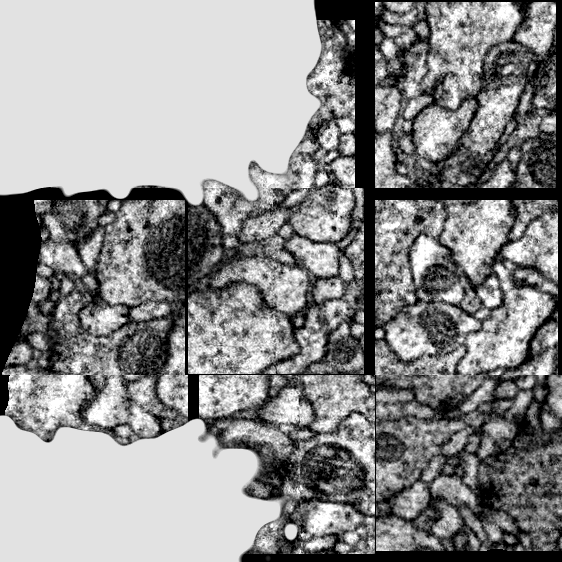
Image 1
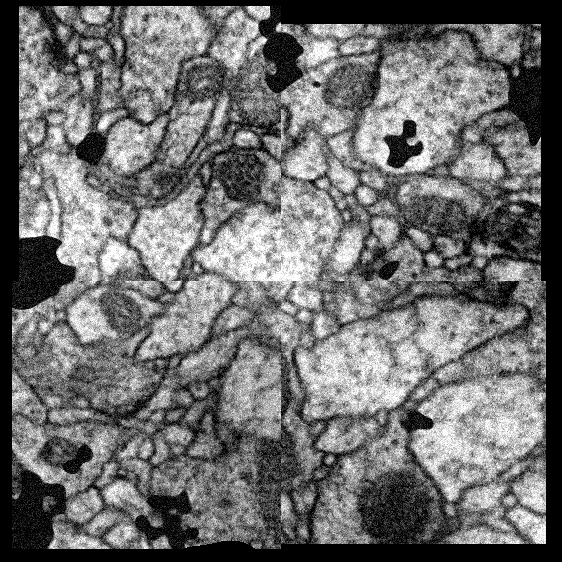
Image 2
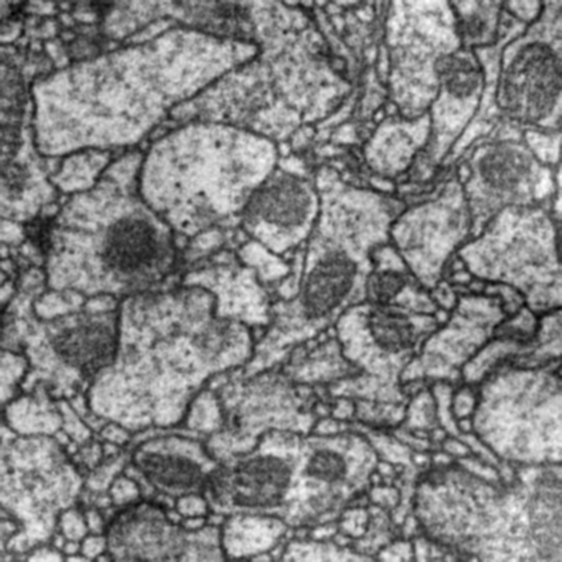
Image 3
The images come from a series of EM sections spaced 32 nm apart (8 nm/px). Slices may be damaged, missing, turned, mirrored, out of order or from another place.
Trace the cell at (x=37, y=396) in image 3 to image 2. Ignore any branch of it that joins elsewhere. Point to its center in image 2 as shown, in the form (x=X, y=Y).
(x=305, y=161)

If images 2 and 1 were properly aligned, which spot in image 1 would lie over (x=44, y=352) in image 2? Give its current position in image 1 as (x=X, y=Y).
(x=357, y=358)

